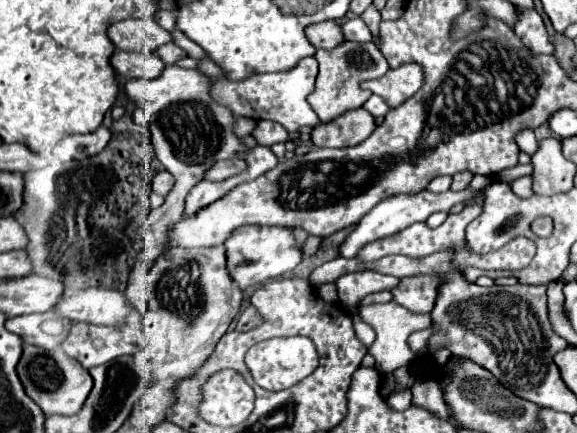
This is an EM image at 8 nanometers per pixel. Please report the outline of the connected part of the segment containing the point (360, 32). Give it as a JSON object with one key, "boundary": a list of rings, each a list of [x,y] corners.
{"boundary":[[[352,18],[348,22],[342,24],[344,36],[346,40],[354,40],[354,42],[372,42],[372,32],[370,28],[364,24],[362,18]]]}

